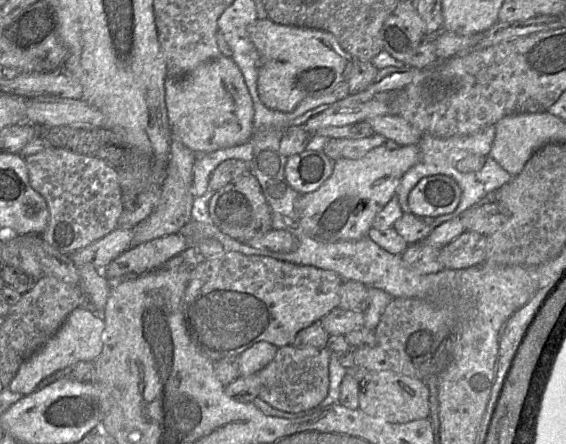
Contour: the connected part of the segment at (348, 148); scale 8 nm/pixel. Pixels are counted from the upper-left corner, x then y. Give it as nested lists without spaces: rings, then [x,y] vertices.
[[[378,134],[361,139],[329,139],[324,148],[324,154],[332,161],[339,158],[359,159],[371,149],[383,146],[387,149],[397,149],[399,145],[394,141]]]

